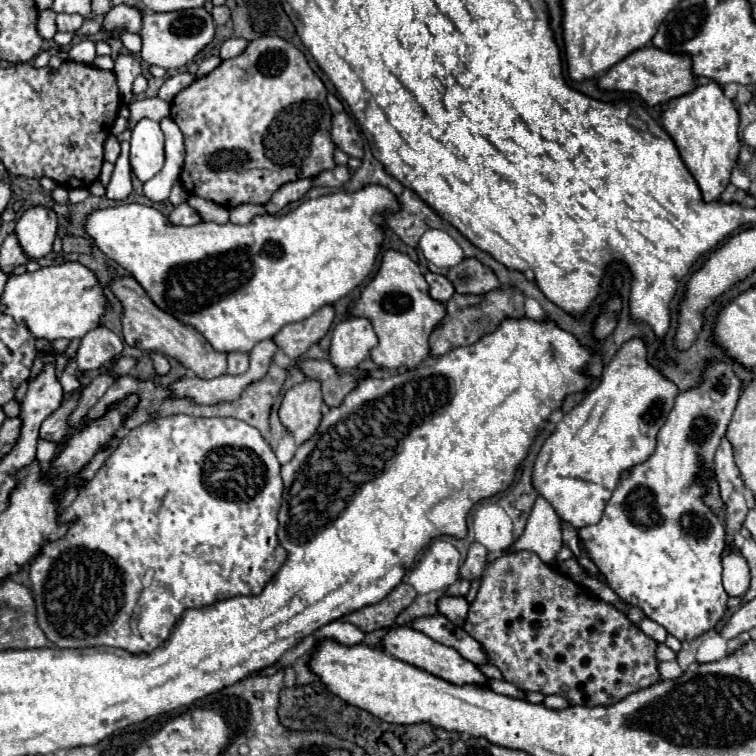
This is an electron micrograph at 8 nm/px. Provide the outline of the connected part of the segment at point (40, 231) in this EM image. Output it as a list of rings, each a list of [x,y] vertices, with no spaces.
[[[44,206],[24,210],[16,224],[16,236],[28,258],[40,258],[52,252],[52,242],[58,232],[58,216]]]

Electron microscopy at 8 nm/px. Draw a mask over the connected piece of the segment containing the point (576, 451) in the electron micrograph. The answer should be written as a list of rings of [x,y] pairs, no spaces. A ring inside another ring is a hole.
[[[628,340],[604,368],[598,386],[576,408],[564,414],[564,418],[556,424],[556,432],[544,442],[532,474],[538,494],[544,496],[554,506],[556,514],[572,526],[582,528],[596,524],[620,480],[620,474],[636,464],[642,464],[656,450],[656,434],[664,426],[678,392],[678,386],[664,378],[664,374],[648,362],[648,346],[644,340]]]

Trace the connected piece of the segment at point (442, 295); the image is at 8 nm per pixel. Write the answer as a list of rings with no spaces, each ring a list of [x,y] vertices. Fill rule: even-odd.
[[[426,272],[426,282],[430,284],[430,296],[434,300],[442,300],[442,302],[448,302],[450,296],[454,294],[454,286],[452,282],[442,276],[442,274],[434,274],[434,272]]]

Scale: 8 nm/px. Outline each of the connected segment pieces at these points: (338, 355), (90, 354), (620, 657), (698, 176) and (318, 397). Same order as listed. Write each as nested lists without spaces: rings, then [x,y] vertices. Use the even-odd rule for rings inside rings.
[[[346,318],[334,328],[330,344],[330,362],[342,370],[352,372],[378,344],[372,320],[368,318]]]
[[[98,326],[80,340],[76,362],[80,370],[94,370],[120,356],[123,347],[123,341],[114,332],[104,326]]]
[[[534,552],[500,556],[484,570],[480,590],[470,604],[462,628],[472,638],[480,640],[480,644],[484,644],[490,664],[494,664],[504,674],[504,680],[520,686],[526,692],[564,696],[572,706],[584,706],[584,702],[588,706],[612,706],[626,696],[660,682],[656,658],[658,642],[646,636],[614,604],[584,592],[572,596],[572,590],[580,590],[580,586],[568,576],[552,570],[552,566],[544,564]]]
[[[710,82],[706,86],[698,86],[690,94],[666,102],[660,120],[662,128],[674,140],[686,168],[698,182],[704,202],[718,200],[724,188],[730,184],[730,174],[738,162],[738,150],[740,150],[738,112],[732,100],[724,96],[722,86],[718,82]]]
[[[316,380],[292,386],[280,406],[280,422],[294,436],[296,446],[310,440],[322,420],[322,392]]]

